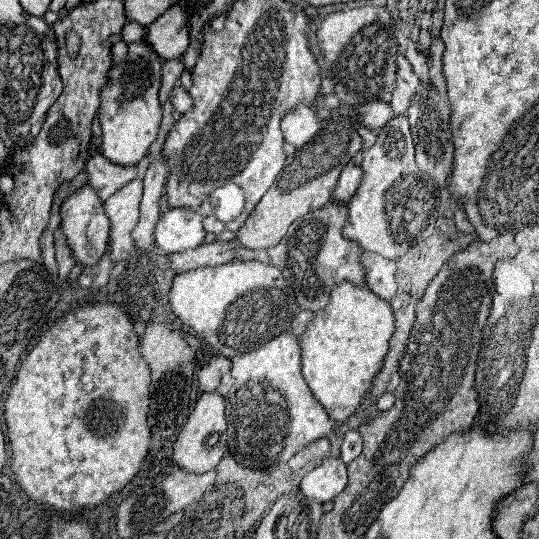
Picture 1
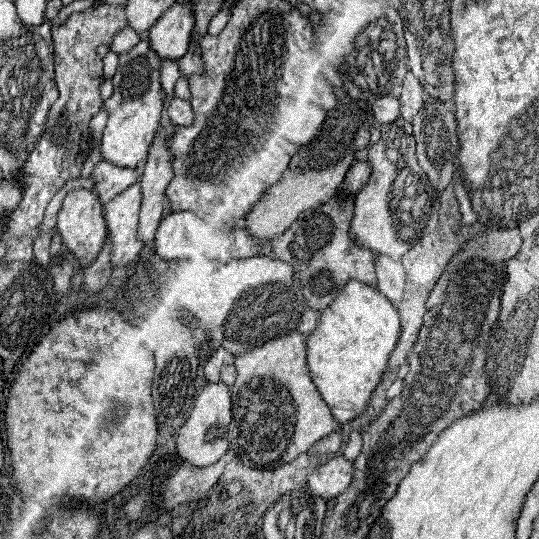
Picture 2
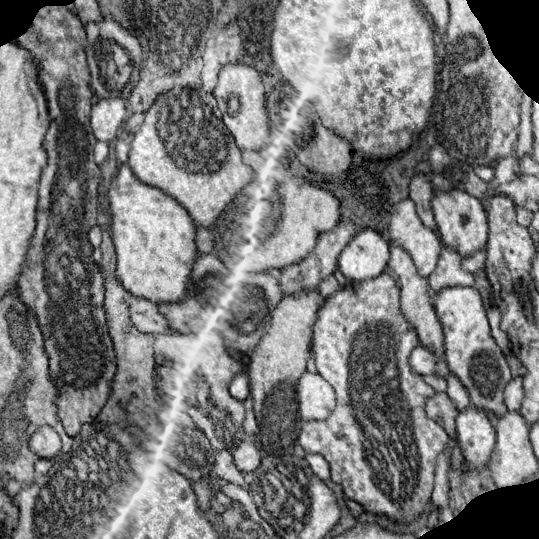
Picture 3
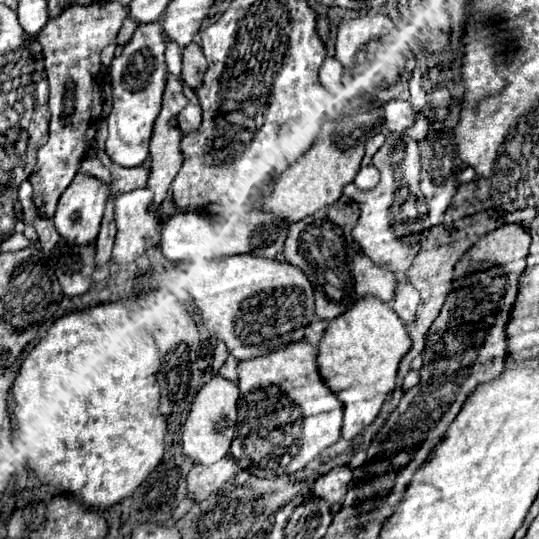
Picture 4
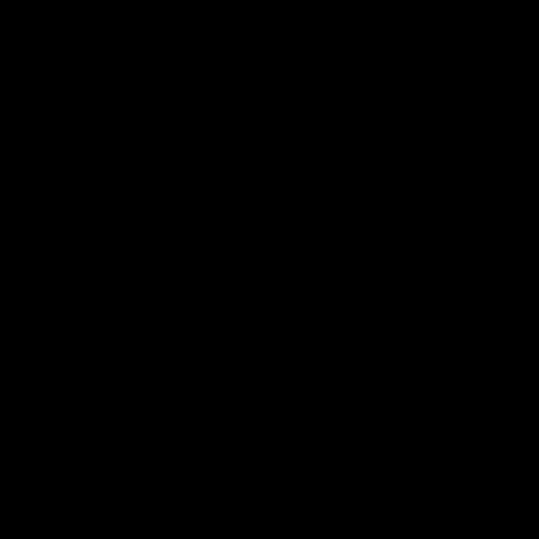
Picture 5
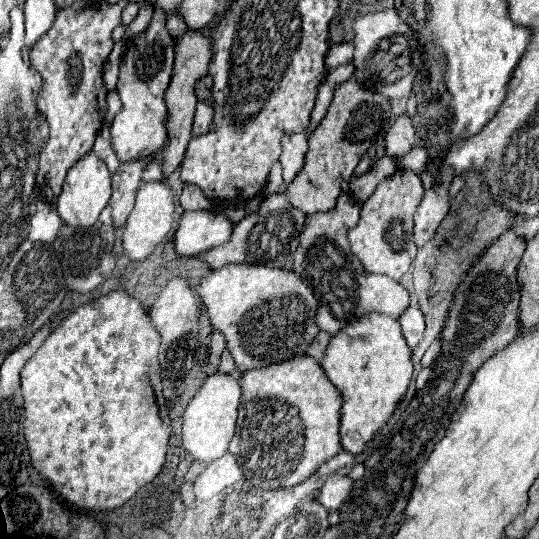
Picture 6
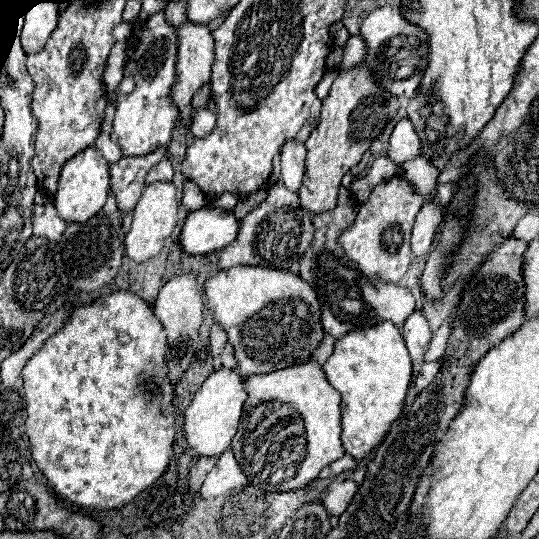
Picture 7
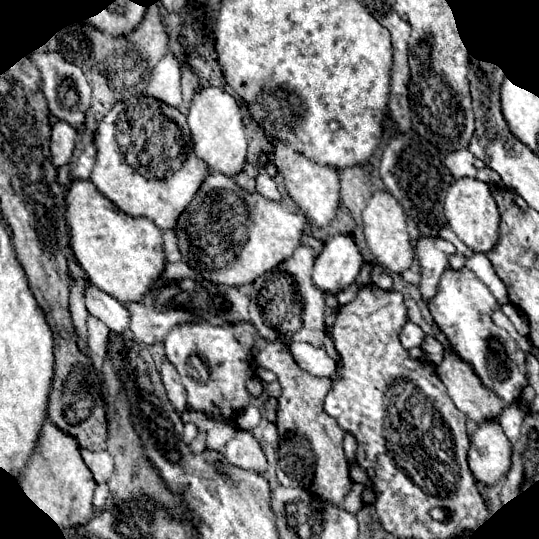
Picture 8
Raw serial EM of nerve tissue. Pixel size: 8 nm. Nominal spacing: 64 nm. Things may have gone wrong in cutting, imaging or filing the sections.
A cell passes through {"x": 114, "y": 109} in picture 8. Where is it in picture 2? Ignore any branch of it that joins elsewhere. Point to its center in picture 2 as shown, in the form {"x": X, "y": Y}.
{"x": 278, "y": 412}

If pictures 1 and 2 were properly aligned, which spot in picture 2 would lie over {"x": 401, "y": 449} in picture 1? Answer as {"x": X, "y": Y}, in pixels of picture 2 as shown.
{"x": 404, "y": 443}

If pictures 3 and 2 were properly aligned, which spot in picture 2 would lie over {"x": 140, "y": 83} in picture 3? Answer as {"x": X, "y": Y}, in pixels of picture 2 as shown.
{"x": 285, "y": 493}

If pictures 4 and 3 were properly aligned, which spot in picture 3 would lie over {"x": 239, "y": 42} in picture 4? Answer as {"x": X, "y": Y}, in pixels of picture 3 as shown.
{"x": 412, "y": 450}

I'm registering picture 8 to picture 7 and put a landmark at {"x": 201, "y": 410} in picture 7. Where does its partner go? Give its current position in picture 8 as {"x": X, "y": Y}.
{"x": 229, "y": 118}

